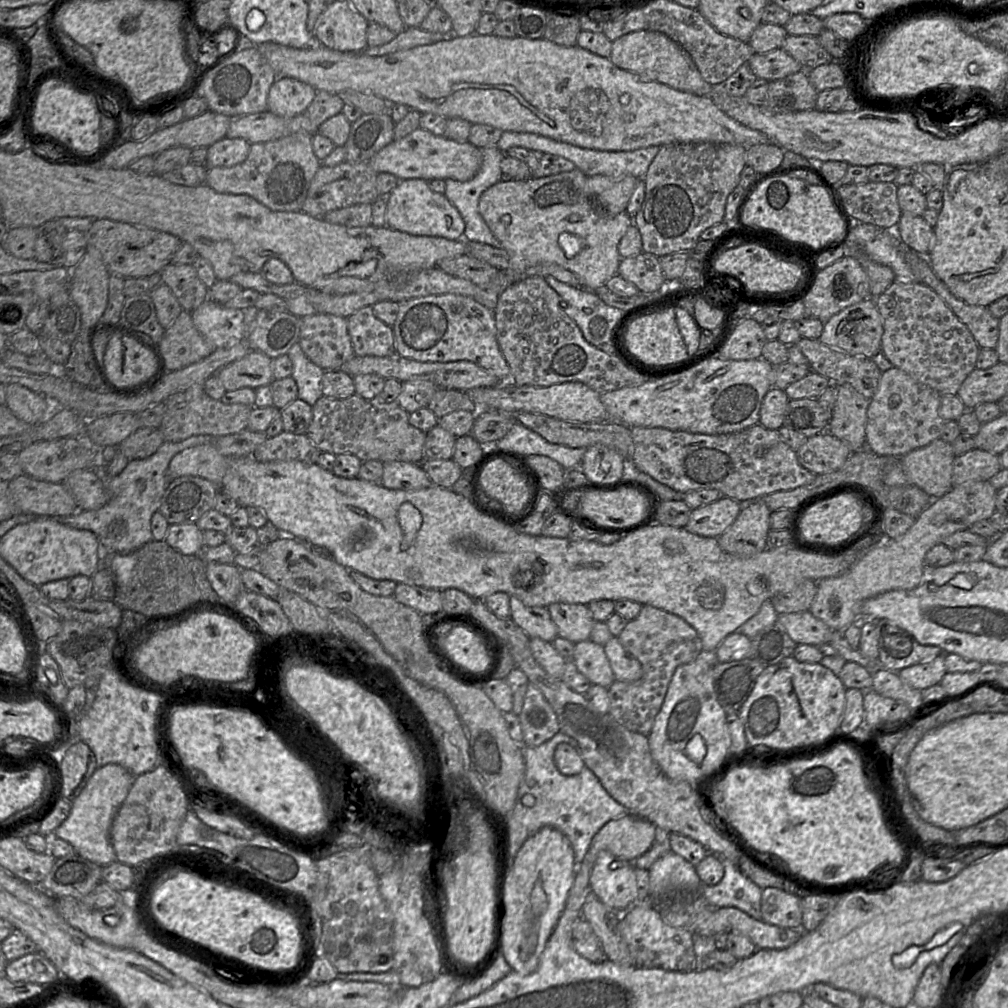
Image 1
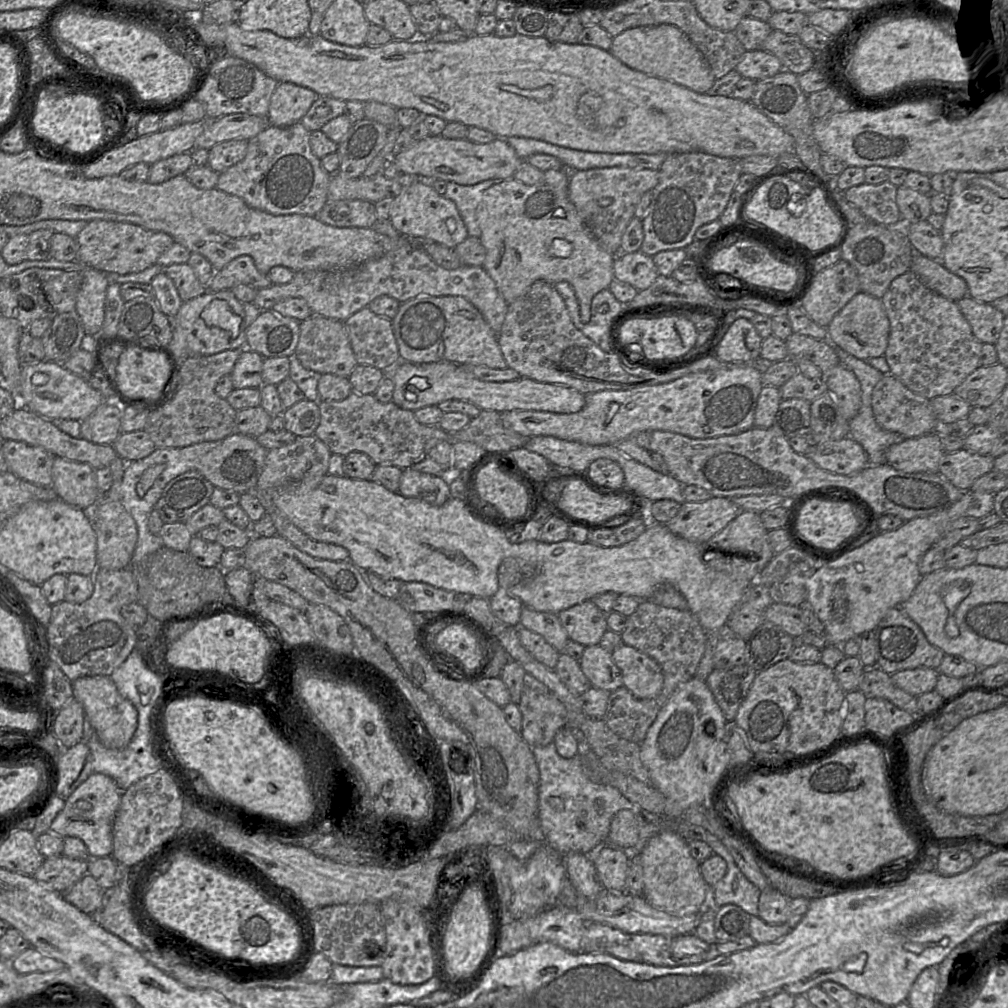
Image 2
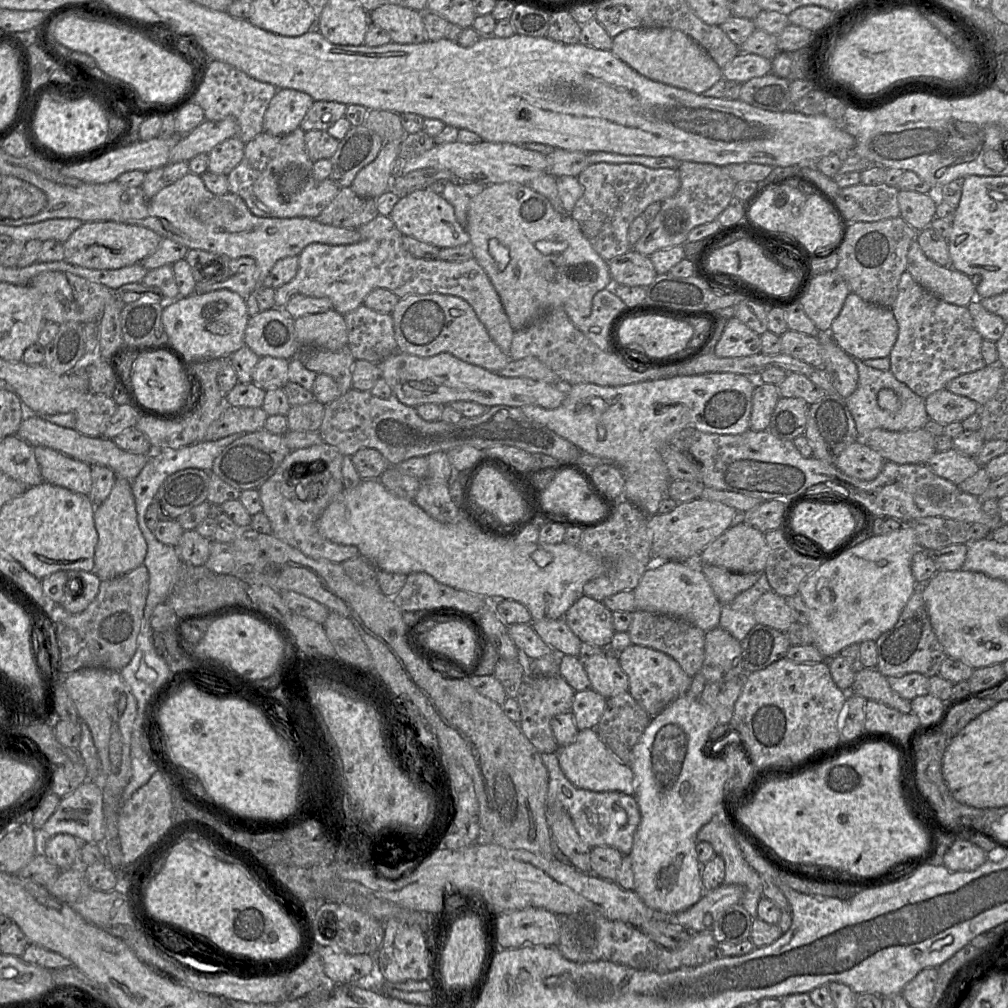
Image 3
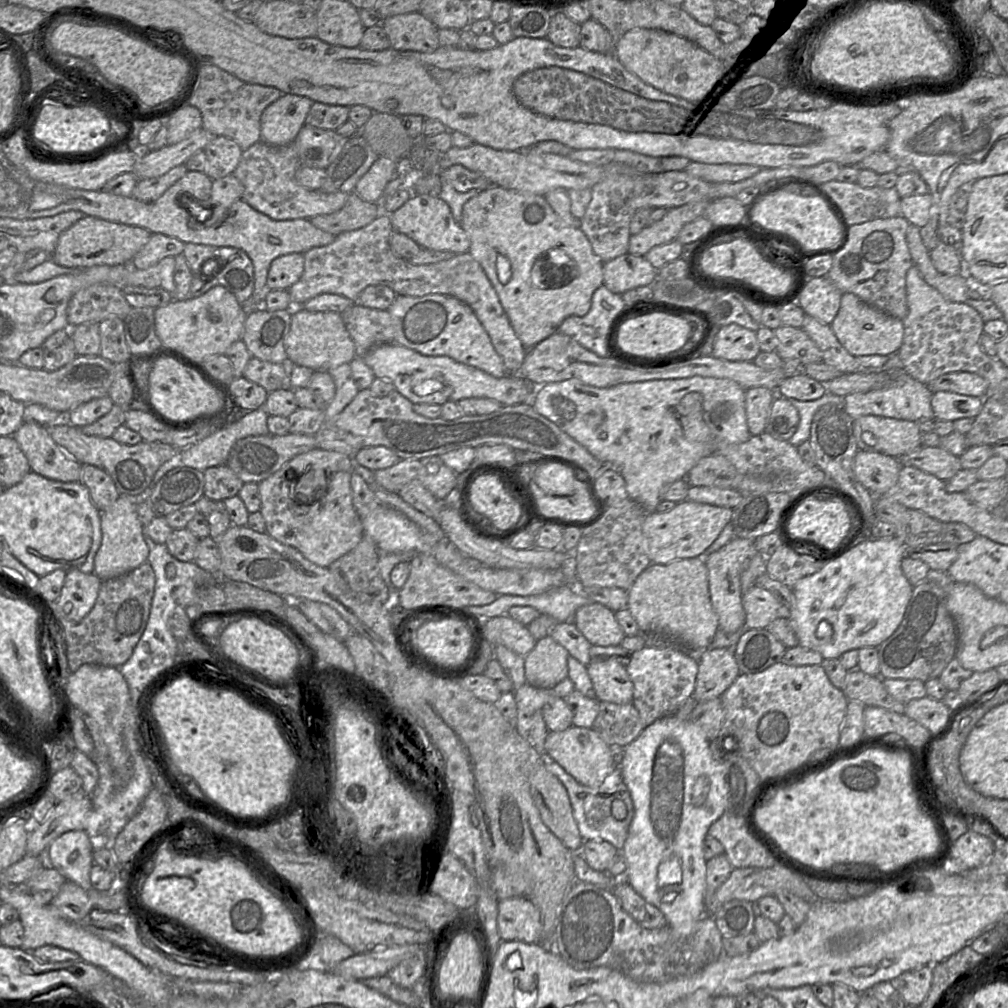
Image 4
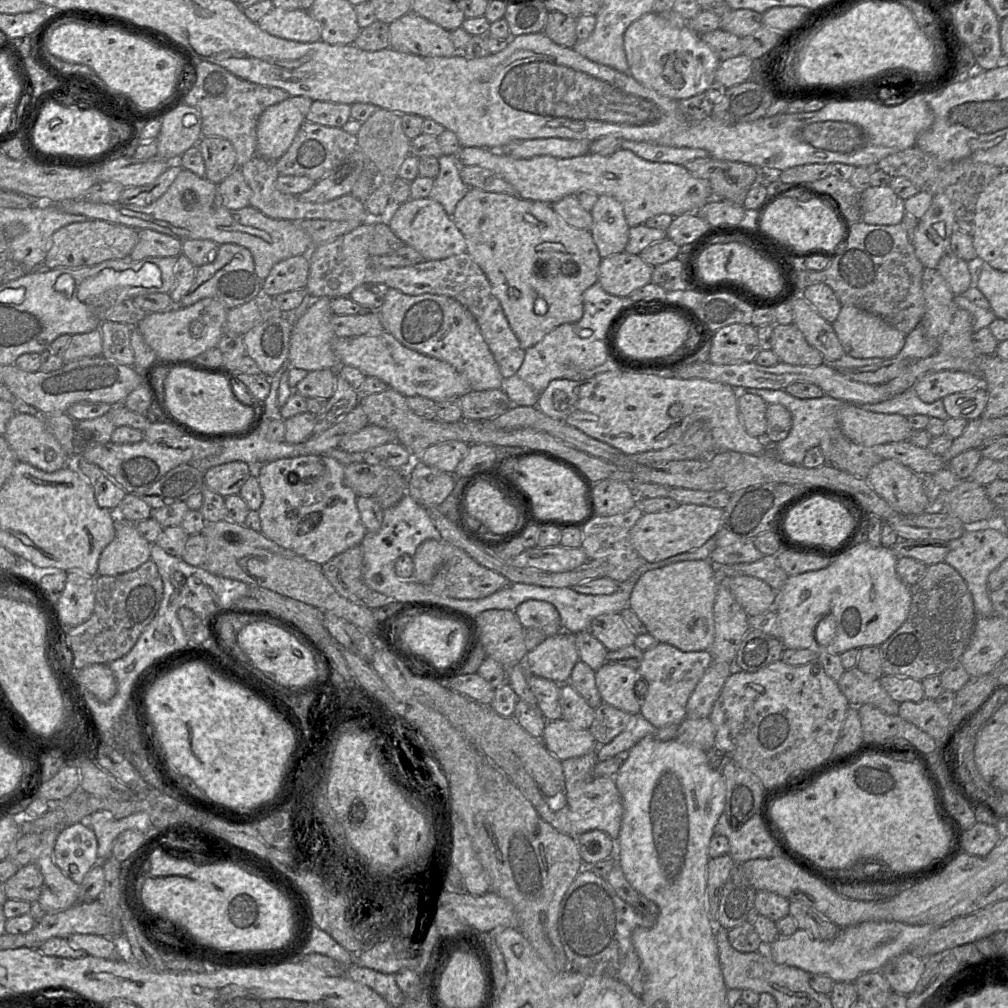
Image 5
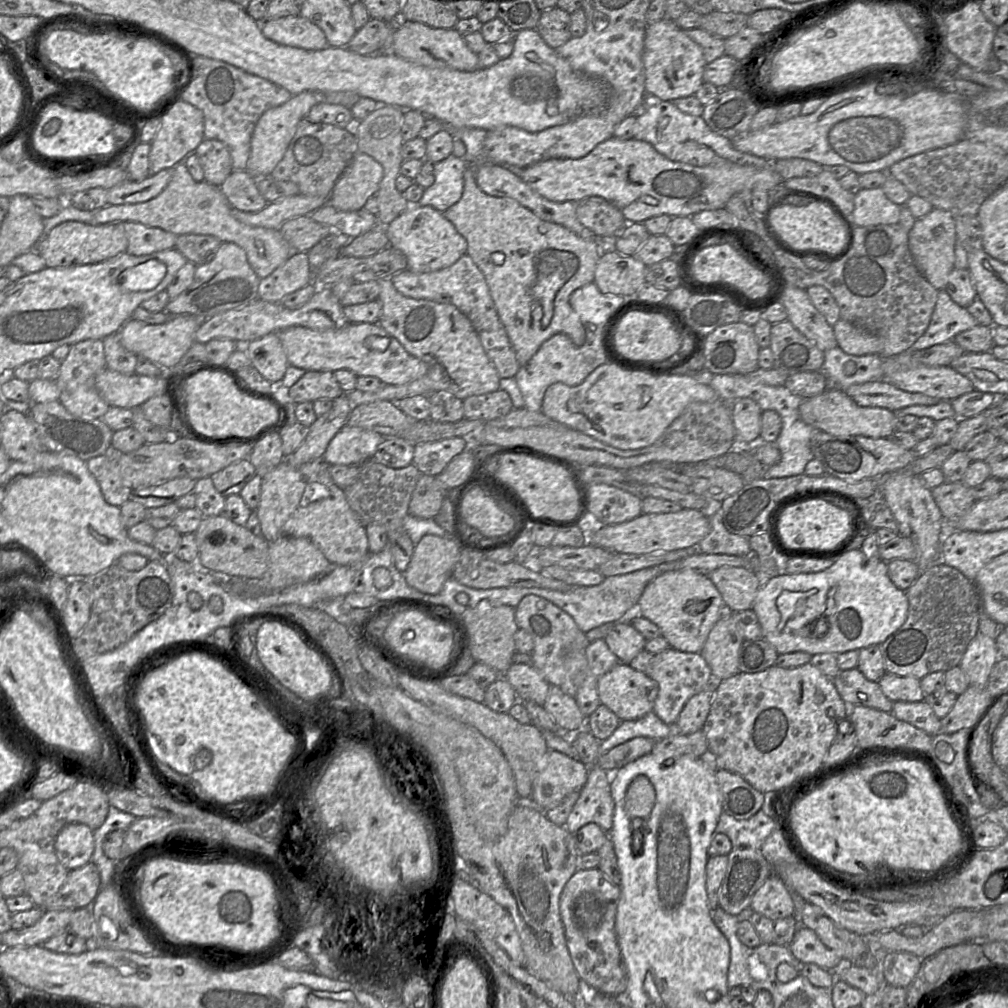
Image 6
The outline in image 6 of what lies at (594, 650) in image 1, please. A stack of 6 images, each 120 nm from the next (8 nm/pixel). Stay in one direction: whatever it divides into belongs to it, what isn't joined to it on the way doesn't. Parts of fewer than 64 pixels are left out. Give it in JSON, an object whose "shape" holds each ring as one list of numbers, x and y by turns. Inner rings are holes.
{"shape":[[619,662,610,671,598,677,601,704,614,712,621,721,636,720,652,712,658,689,658,683,649,675,624,662]]}

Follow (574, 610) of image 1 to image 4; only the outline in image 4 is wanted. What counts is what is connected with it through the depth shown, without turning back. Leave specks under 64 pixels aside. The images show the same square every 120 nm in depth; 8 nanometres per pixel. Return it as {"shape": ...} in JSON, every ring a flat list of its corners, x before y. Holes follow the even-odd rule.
{"shape":[[598,602,581,606,576,611,573,622,592,645,619,645,626,636,615,612]]}

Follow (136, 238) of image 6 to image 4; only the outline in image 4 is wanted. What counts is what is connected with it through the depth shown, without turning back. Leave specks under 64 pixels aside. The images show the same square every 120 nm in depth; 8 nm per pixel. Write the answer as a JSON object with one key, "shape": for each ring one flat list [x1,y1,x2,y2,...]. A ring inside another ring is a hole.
{"shape":[[152,233,148,242,135,254,131,266,137,269,146,269,167,256,177,256,184,250,185,243,181,240]]}

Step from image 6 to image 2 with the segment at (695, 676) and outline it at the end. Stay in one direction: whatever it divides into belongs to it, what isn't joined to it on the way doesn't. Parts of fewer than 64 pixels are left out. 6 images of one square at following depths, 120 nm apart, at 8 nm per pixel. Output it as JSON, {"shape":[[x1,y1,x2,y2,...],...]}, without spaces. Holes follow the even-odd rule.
{"shape":[[622,643,612,652,612,659,622,673,623,686,638,699,652,699,663,686,660,665,650,656]]}

